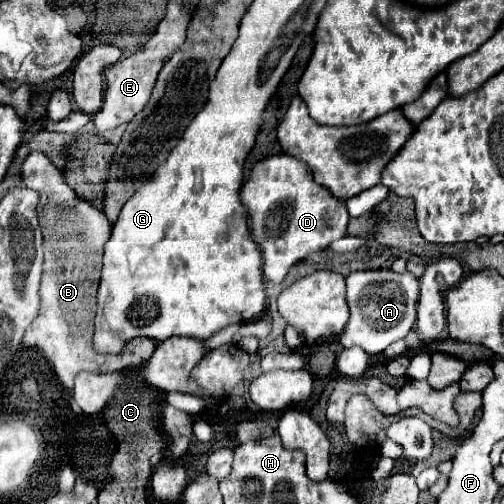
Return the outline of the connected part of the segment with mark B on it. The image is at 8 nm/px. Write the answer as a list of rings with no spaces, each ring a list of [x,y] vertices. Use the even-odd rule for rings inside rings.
[[[30,153],[22,165],[22,179],[24,185],[40,193],[40,203],[38,203],[38,219],[42,225],[42,235],[44,235],[44,273],[42,273],[42,283],[40,283],[40,313],[38,317],[30,323],[24,335],[24,345],[36,347],[44,353],[44,357],[52,363],[60,383],[66,389],[74,387],[74,377],[80,371],[88,373],[112,373],[112,371],[122,371],[128,367],[138,367],[140,363],[146,363],[154,351],[156,343],[152,339],[136,339],[136,343],[128,343],[124,347],[122,355],[96,355],[92,351],[92,327],[94,327],[94,313],[96,313],[96,287],[100,281],[100,267],[102,267],[102,249],[104,243],[110,239],[110,223],[98,211],[92,207],[88,201],[82,201],[76,197],[76,193],[70,189],[70,185],[64,183],[62,173],[42,155],[42,153]]]

